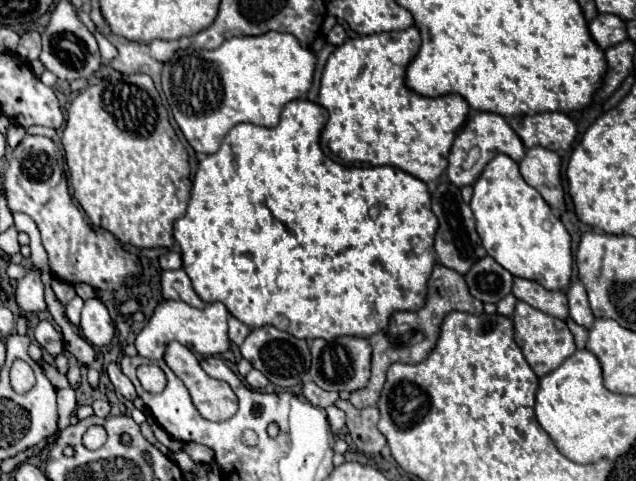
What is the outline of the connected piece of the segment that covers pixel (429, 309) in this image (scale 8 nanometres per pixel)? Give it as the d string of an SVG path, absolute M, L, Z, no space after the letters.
M437 264L433 268L433 274L431 274L431 280L429 280L429 294L427 294L427 304L417 310L417 312L397 312L395 314L395 320L397 324L417 324L417 328L425 328L425 334L427 334L427 340L425 342L425 356L435 348L437 344L437 338L439 338L439 330L441 330L441 322L445 320L445 316L451 312L451 310L459 310L459 312L469 312L469 314L481 314L483 312L483 304L473 298L469 294L469 288L465 284L465 278L441 264Z

